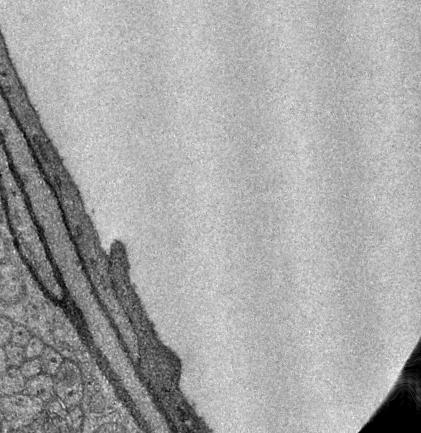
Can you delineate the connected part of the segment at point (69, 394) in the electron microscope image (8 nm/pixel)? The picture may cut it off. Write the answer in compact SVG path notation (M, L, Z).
M64 359L54 376L55 398L68 409L80 407L83 396L83 380L76 363Z

